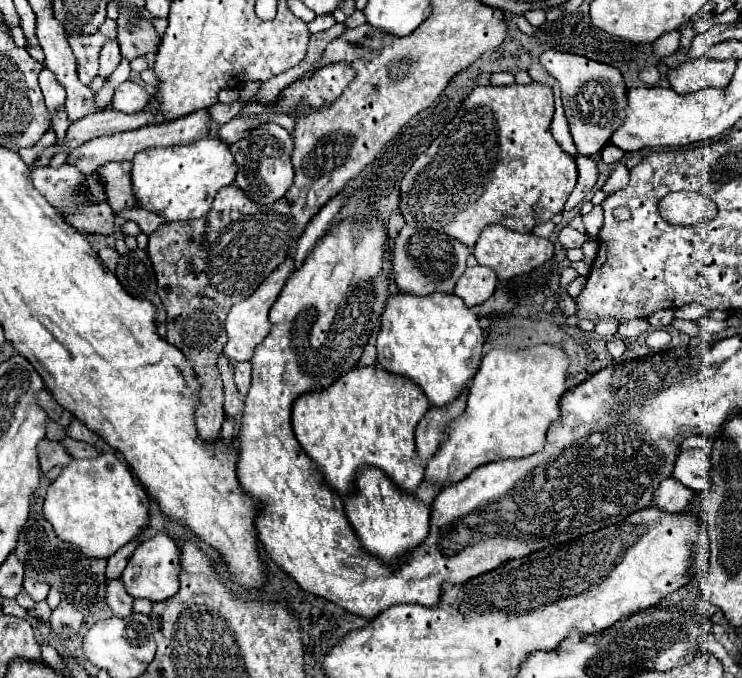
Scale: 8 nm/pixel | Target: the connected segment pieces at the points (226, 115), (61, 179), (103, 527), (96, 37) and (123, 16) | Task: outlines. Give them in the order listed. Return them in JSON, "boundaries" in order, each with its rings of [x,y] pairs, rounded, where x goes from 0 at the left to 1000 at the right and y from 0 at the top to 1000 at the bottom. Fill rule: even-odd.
{"boundaries":[[[[344,140],[336,149],[323,149],[321,146],[315,152],[291,152],[291,155],[286,155],[280,161],[280,167],[283,167],[286,178],[291,178],[294,184],[299,184],[299,181],[307,181],[310,176],[315,176],[323,167],[323,161],[340,149],[346,150]]],[[[84,240],[81,246],[46,246],[43,249],[43,270],[46,276],[51,276],[51,282],[78,308],[86,314],[86,323],[105,338],[108,344],[154,344],[159,341],[156,335],[156,323],[154,323],[154,311],[148,308],[148,302],[143,296],[137,299],[127,299],[127,294],[121,294],[121,285],[116,285],[116,258],[105,252],[105,246],[97,246],[97,240]]],[[[140,668],[129,677],[94,680],[84,692],[84,698],[67,712],[59,733],[57,757],[84,798],[102,804],[116,822],[146,824],[178,792],[183,792],[191,777],[199,774],[199,730],[197,721],[178,706],[178,698],[167,680],[162,680],[154,668]]],[[[143,28],[127,52],[94,55],[94,69],[102,81],[105,114],[113,125],[121,125],[121,119],[132,111],[132,78],[135,78],[137,63],[146,58],[148,49],[156,49],[156,31]]],[[[164,16],[159,25],[159,63],[164,84],[178,90],[181,84],[210,75],[216,58],[205,34],[197,31],[191,22]]]]}

